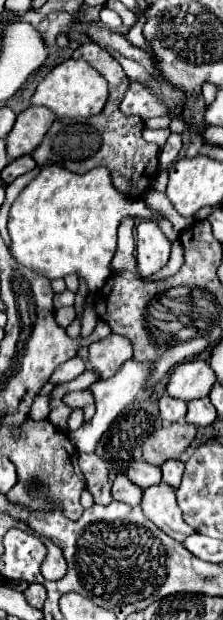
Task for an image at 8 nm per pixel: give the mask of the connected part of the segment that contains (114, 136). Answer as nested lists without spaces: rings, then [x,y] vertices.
[[[85,43],[79,45],[73,53],[75,59],[87,61],[91,67],[95,67],[109,83],[109,99],[105,109],[99,115],[93,117],[77,117],[77,119],[55,119],[51,129],[47,131],[43,143],[35,149],[33,159],[43,165],[43,163],[55,163],[61,165],[73,173],[85,173],[93,167],[107,167],[113,177],[113,185],[131,197],[141,197],[151,181],[157,175],[157,155],[159,147],[153,143],[147,143],[141,137],[143,123],[139,117],[125,117],[119,111],[119,103],[129,87],[129,77],[125,75],[123,67],[109,57],[107,51],[103,51],[97,43]]]

